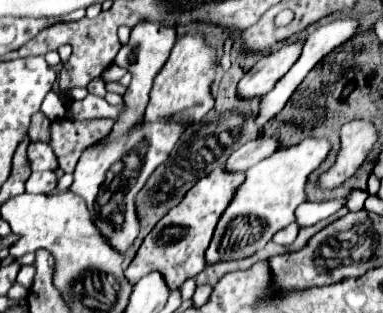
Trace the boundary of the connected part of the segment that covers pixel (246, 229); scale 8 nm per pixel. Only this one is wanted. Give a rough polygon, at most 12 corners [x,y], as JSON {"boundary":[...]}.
{"boundary":[[305,138],[245,172],[205,262],[247,258],[295,220],[331,144]]}

